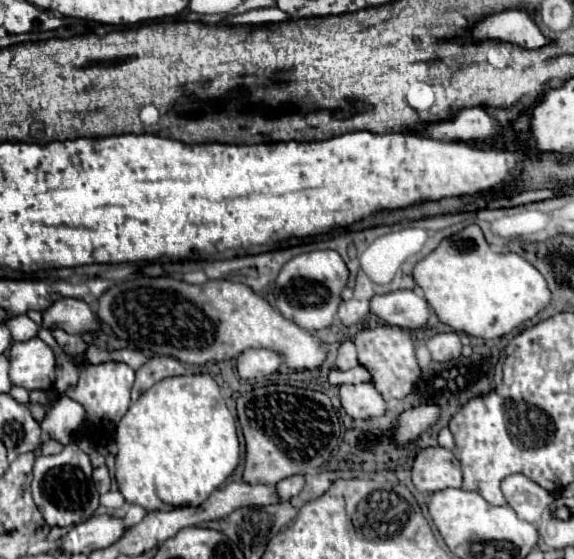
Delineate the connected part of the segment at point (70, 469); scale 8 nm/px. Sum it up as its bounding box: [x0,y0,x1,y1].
[31,442,99,526]

